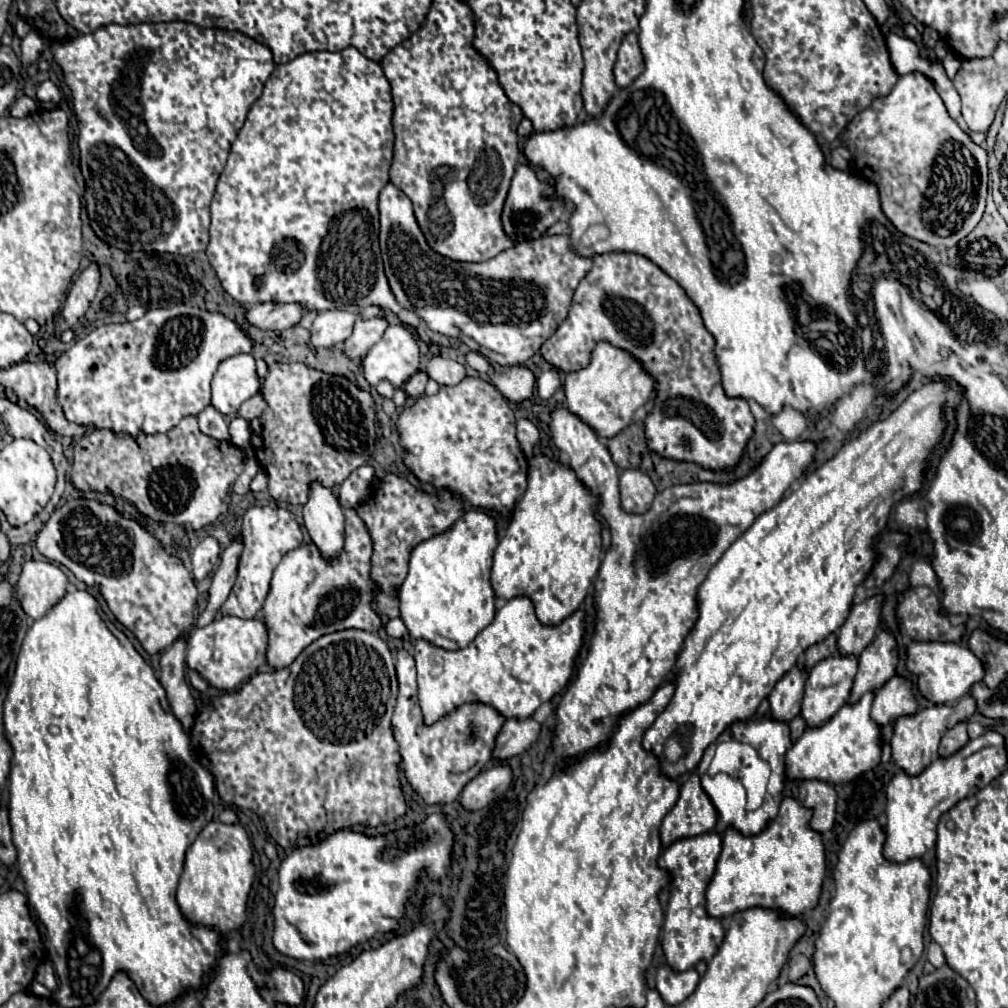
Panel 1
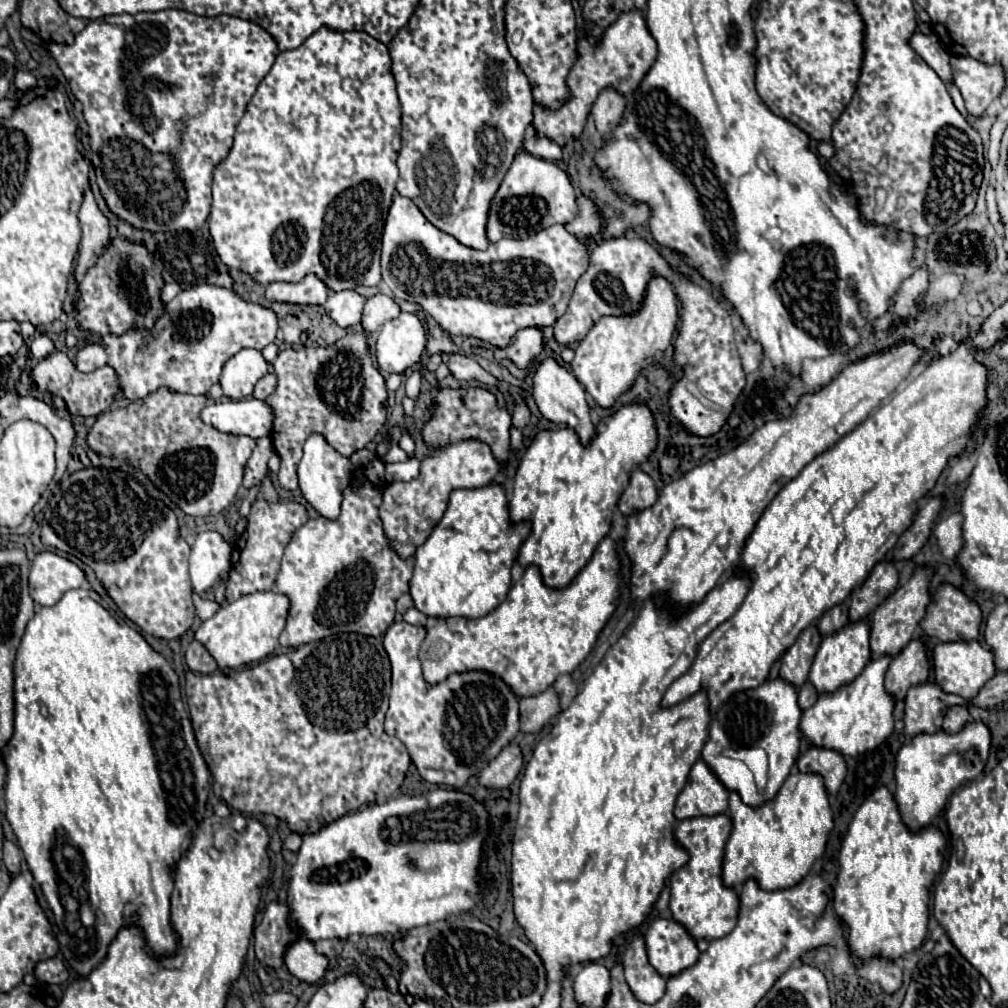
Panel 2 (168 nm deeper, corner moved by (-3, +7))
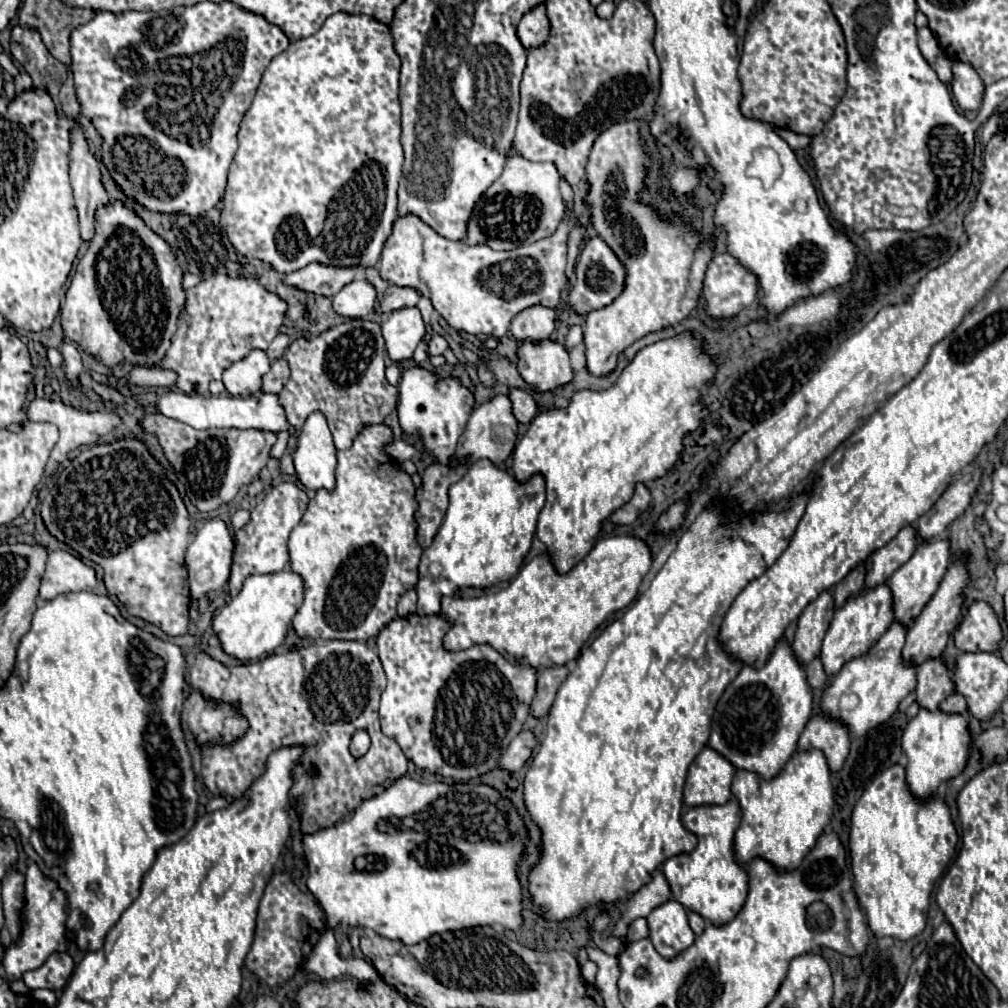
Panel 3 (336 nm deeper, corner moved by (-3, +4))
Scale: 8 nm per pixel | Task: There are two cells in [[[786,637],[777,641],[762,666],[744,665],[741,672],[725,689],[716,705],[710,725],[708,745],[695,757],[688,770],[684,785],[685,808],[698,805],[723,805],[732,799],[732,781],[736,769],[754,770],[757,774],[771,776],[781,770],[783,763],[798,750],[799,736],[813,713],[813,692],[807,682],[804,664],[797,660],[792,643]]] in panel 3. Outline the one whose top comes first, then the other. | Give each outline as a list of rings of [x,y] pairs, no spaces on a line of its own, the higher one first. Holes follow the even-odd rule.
[[[786,637],[777,641],[762,666],[744,665],[741,672],[725,689],[716,705],[710,725],[708,747],[719,751],[736,769],[754,770],[757,774],[771,776],[781,770],[783,763],[798,750],[799,736],[813,713],[813,692],[807,682],[804,664],[797,660],[792,643]]]
[[[705,745],[688,770],[684,785],[685,808],[698,805],[723,805],[732,799],[736,767],[719,751]]]

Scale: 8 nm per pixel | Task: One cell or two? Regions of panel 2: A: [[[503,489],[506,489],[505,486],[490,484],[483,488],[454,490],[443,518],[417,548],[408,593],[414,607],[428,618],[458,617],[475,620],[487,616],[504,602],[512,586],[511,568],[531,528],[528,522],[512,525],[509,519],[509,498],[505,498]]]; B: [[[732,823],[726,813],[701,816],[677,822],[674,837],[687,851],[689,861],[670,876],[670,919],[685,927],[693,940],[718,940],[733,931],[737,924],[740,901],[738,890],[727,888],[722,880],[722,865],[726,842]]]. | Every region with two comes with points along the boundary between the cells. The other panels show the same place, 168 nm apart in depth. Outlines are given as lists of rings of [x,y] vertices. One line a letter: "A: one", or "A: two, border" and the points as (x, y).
A: one
B: one

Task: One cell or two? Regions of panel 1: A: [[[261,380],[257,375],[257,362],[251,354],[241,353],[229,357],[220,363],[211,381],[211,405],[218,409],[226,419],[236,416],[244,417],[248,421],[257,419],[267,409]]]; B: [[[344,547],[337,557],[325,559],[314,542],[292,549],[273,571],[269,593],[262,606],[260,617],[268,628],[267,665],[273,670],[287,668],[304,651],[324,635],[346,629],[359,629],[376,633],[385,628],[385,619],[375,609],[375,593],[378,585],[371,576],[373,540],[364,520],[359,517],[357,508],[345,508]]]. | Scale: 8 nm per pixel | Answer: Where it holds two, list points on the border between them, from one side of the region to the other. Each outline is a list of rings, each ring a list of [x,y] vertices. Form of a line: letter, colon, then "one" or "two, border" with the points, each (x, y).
A: two, border (260, 392), (258, 391), (250, 396), (239, 407), (237, 410), (238, 415)
B: one

